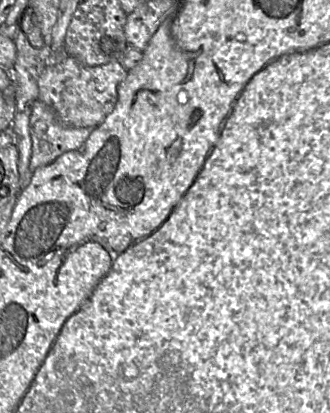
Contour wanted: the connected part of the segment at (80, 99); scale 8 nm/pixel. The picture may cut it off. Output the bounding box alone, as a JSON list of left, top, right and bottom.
[38,58,128,128]

